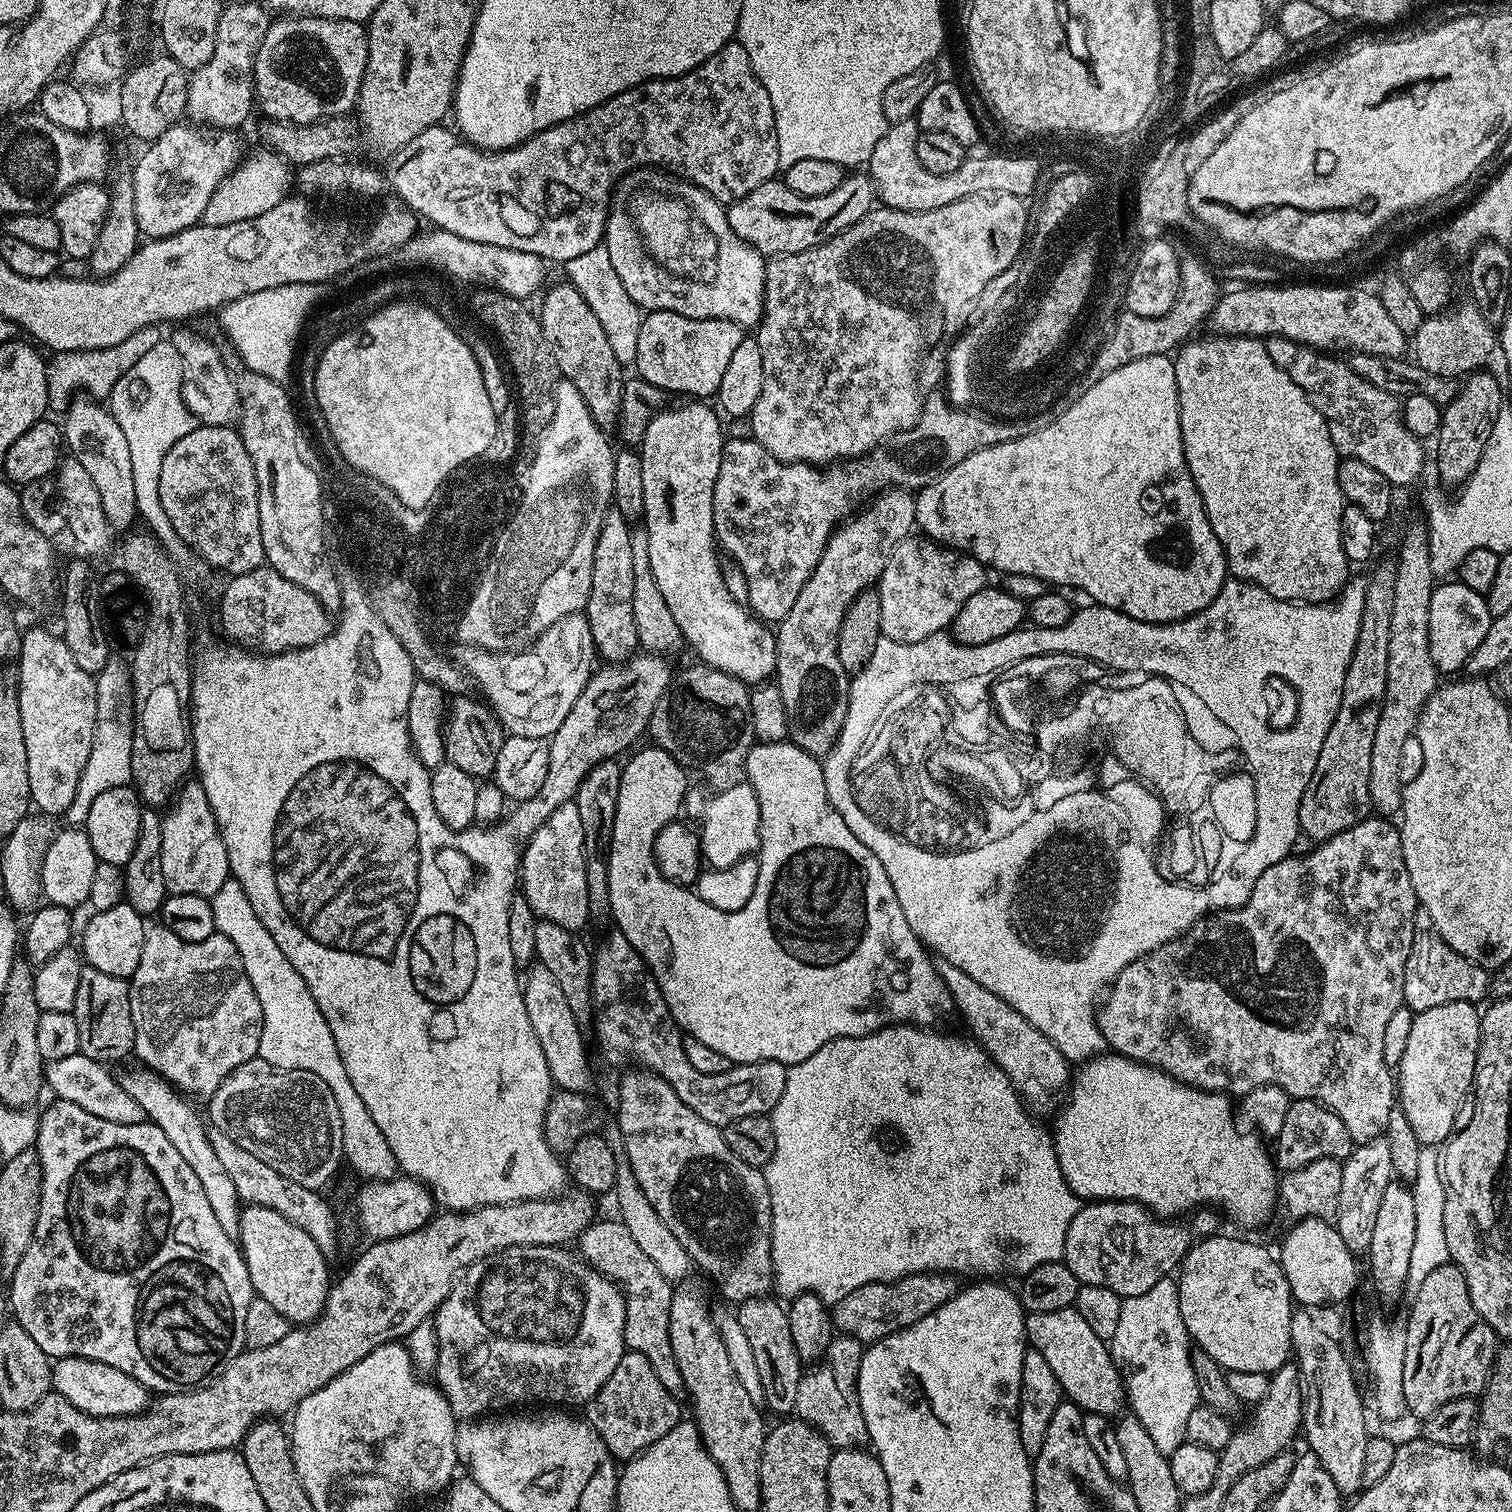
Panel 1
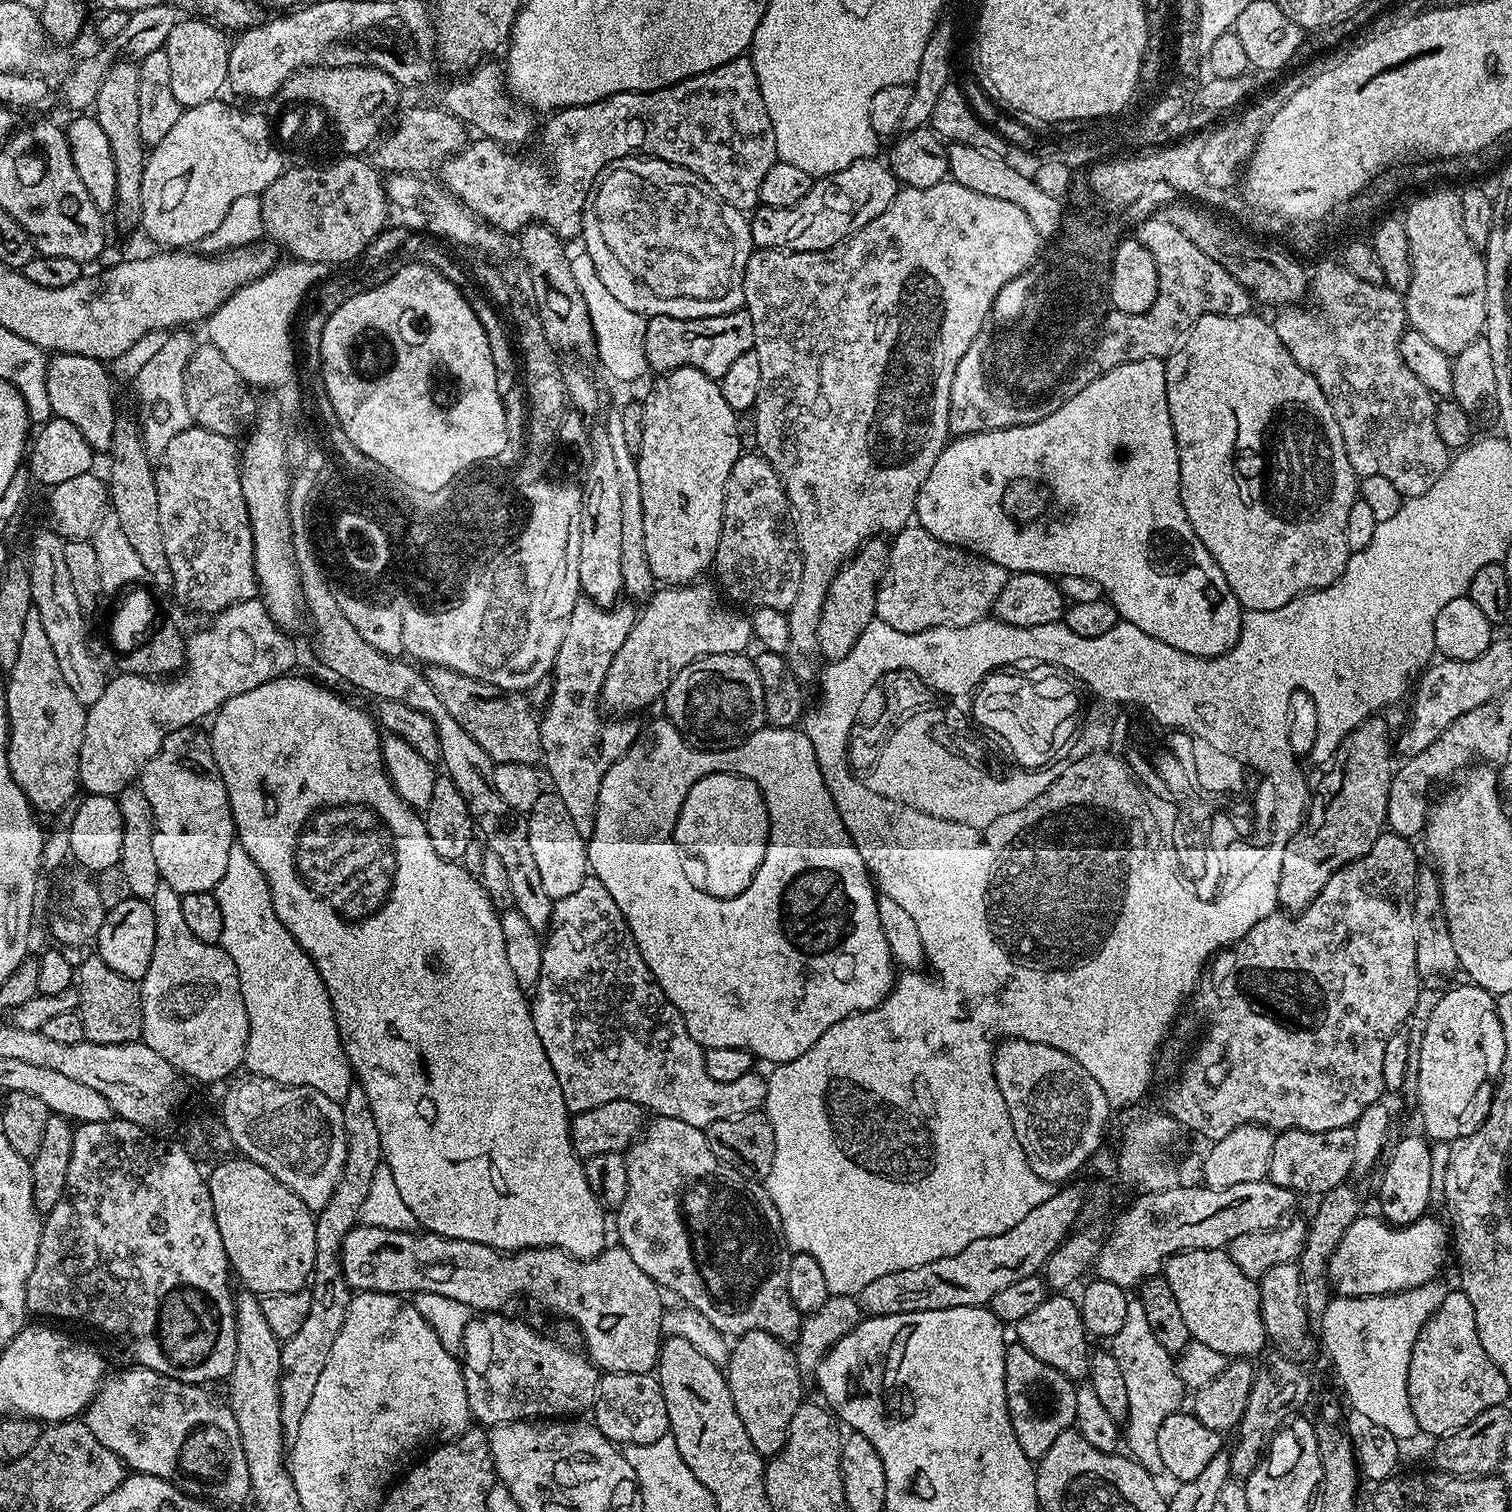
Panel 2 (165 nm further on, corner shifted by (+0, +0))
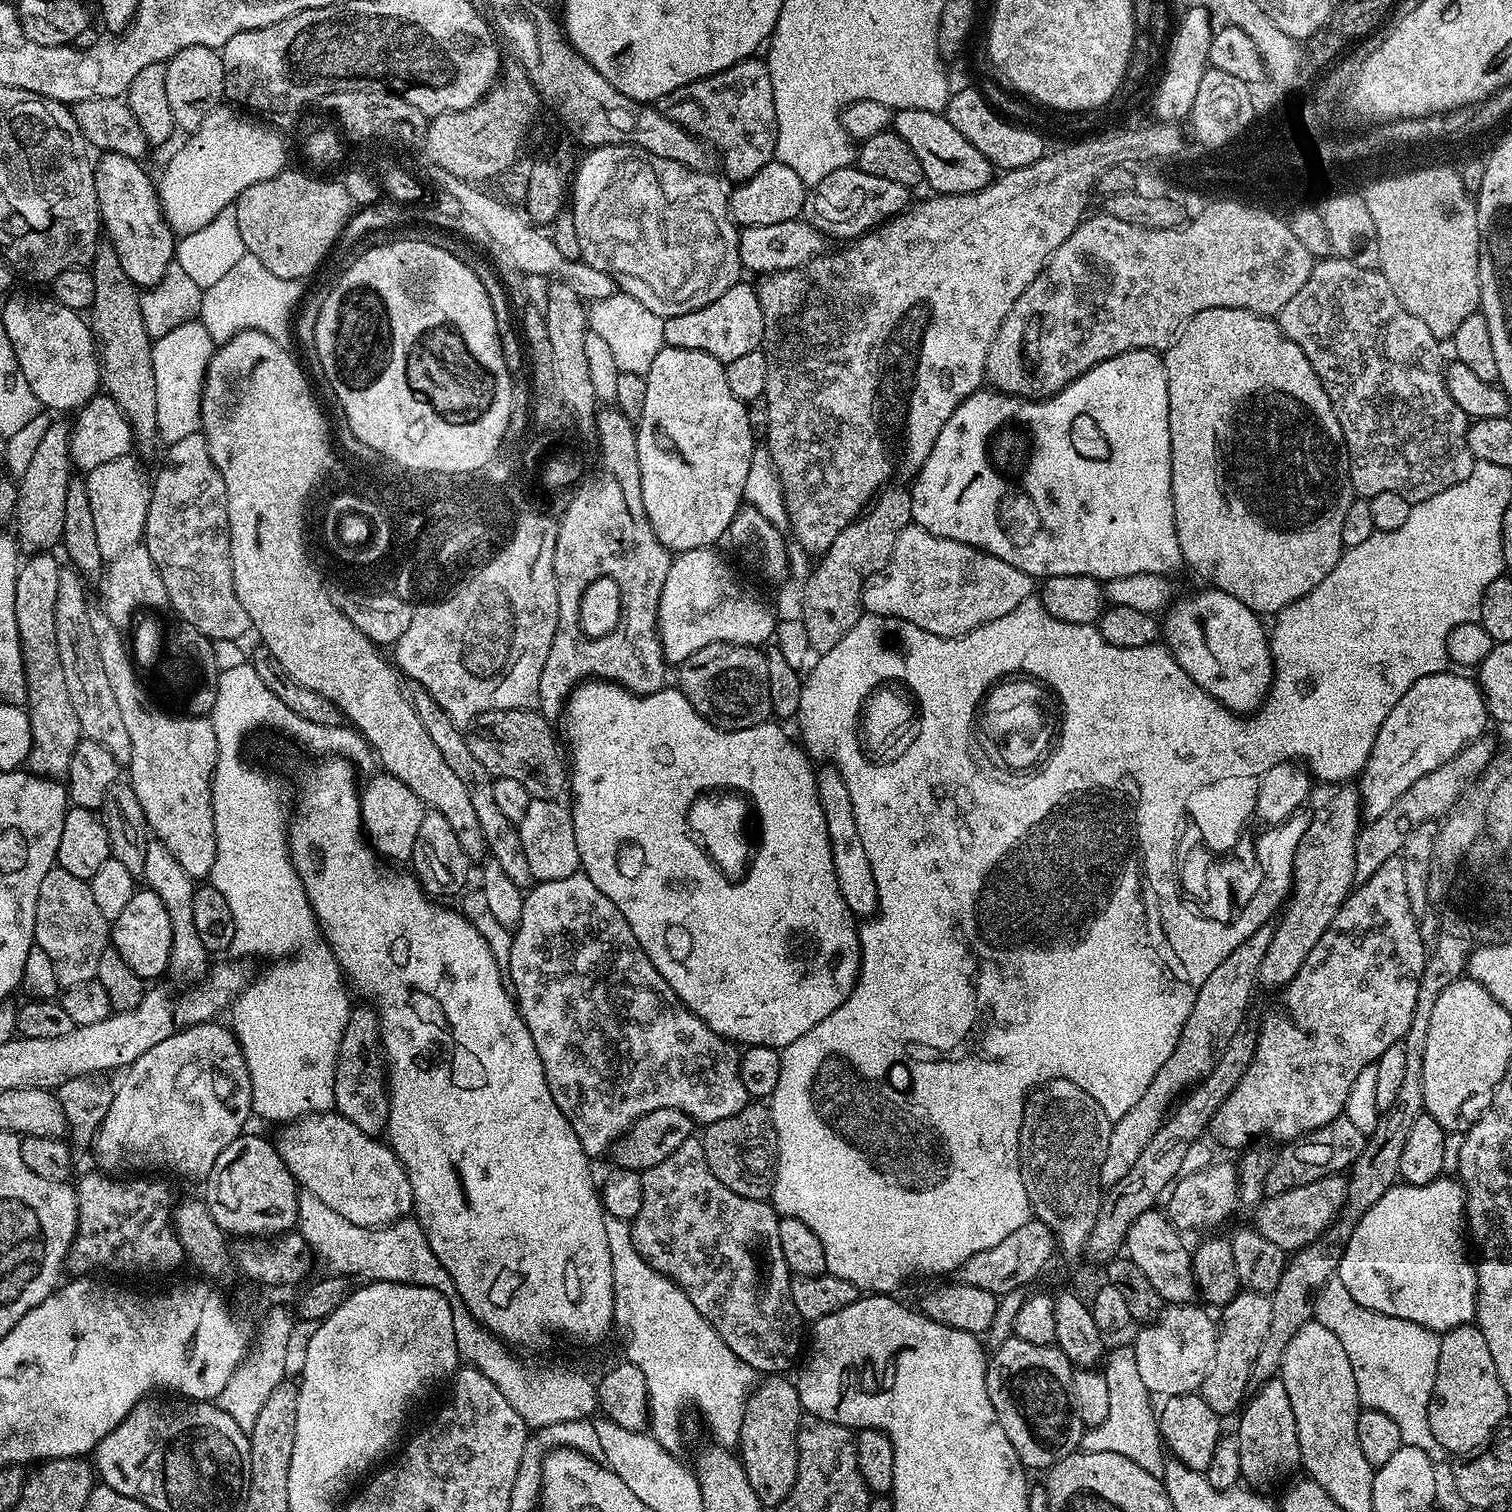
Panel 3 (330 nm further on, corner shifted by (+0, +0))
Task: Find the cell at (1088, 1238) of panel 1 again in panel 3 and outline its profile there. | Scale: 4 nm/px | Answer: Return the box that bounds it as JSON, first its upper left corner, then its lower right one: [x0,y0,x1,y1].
[1255,1175,1348,1254]

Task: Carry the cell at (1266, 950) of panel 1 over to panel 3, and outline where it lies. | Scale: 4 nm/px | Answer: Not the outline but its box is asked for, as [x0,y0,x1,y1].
[1210,856,1426,1150]

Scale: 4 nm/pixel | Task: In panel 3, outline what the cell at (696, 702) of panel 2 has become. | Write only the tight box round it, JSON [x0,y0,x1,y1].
[678,644,772,732]

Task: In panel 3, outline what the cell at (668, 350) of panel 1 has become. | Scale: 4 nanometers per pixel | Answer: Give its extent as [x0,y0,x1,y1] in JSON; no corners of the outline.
[664,282,763,365]

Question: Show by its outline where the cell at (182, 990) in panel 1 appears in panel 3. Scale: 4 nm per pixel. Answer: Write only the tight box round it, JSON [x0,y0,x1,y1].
[142,839,210,982]

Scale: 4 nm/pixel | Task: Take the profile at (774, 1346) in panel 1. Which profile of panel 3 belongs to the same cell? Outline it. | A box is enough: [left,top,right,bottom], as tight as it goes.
[738,1374,802,1510]

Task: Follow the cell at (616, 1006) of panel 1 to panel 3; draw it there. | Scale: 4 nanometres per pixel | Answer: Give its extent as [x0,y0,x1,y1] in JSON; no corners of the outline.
[506,871,750,1158]

